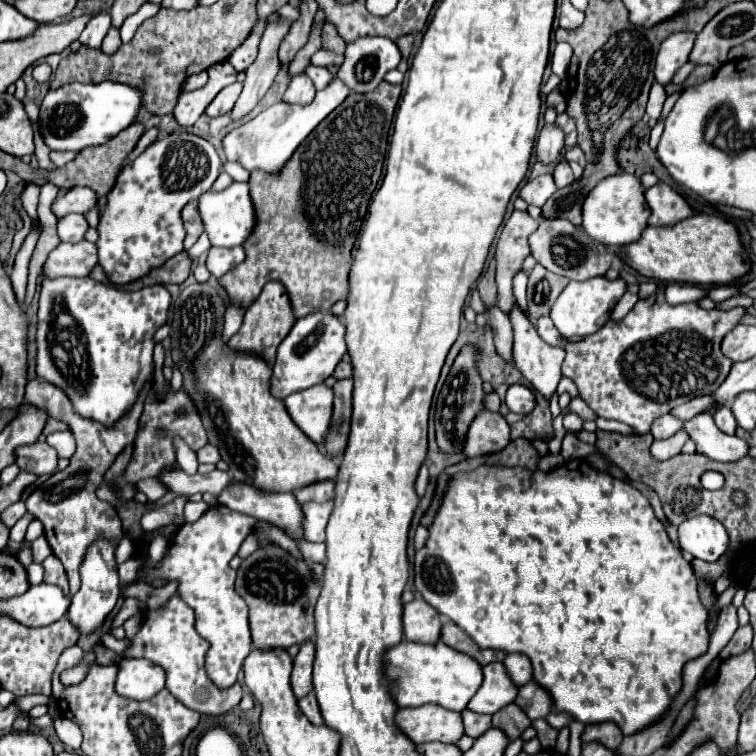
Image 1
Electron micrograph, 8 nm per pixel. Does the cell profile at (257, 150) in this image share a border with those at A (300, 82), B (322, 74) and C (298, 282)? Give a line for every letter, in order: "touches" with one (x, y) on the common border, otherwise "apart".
A: touches (301, 105)
B: touches (327, 85)
C: touches (303, 140)

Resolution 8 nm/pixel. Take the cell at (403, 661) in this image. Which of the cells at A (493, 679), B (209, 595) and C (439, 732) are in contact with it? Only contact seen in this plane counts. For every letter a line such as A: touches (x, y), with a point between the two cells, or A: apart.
A: touches (478, 688)
B: apart
C: touches (431, 703)

